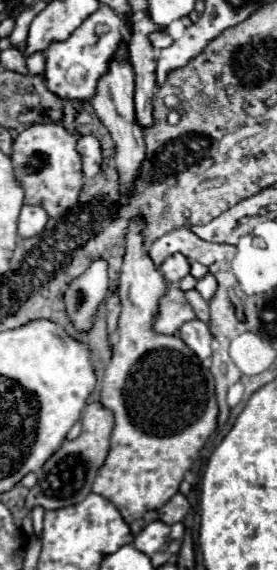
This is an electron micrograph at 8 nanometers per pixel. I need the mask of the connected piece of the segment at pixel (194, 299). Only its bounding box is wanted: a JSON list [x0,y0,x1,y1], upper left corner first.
[185,289,209,321]

